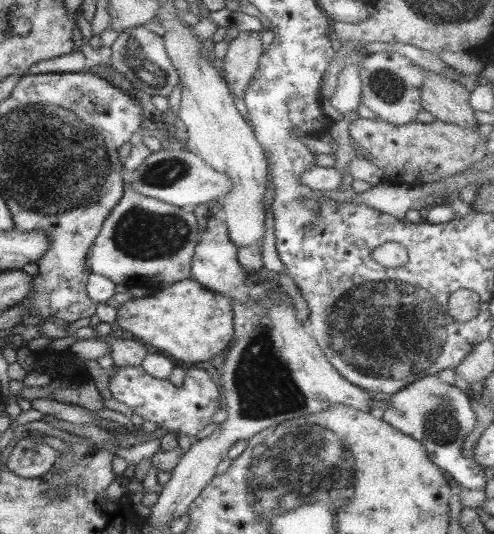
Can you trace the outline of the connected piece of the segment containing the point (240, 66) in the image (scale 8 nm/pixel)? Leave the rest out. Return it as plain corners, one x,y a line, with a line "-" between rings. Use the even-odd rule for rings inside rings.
241,31
231,41
224,58
225,80
229,90
243,100
245,90
258,70
263,53
260,32

